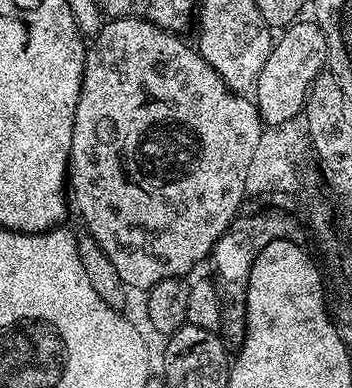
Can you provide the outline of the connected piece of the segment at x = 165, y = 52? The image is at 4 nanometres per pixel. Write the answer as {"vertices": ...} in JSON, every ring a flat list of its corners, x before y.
{"vertices":[[111,18,99,30,99,35,95,38,95,43,88,45,85,50,83,59,83,73,79,83,79,99,75,105,75,119,73,120,73,140,71,141,71,160,69,163,69,194,73,199,73,206,79,209,79,214,83,217,86,231,90,234,93,240,97,240,97,244,101,248,101,252,105,252,105,256,109,256,109,260,113,260,113,268,117,268,117,276,121,276,124,287,140,292,146,292,152,286,161,284,161,280,169,280,170,278,183,278,187,273,191,274,194,271,196,259,203,257,203,251,211,245,212,239,219,234,223,226,227,225,227,220,231,218,231,212,234,211,236,203,239,201,239,196,243,189,244,171,247,170,249,160,253,154,258,152,258,144,265,138,265,123,259,117,259,107,255,105,250,97,244,96,242,93,230,90,225,84,225,80,221,80,221,76,217,76,217,72,213,67,202,58,198,49,194,45,191,46,187,42,182,42,178,33,161,28,157,24,150,22,148,18]]}

